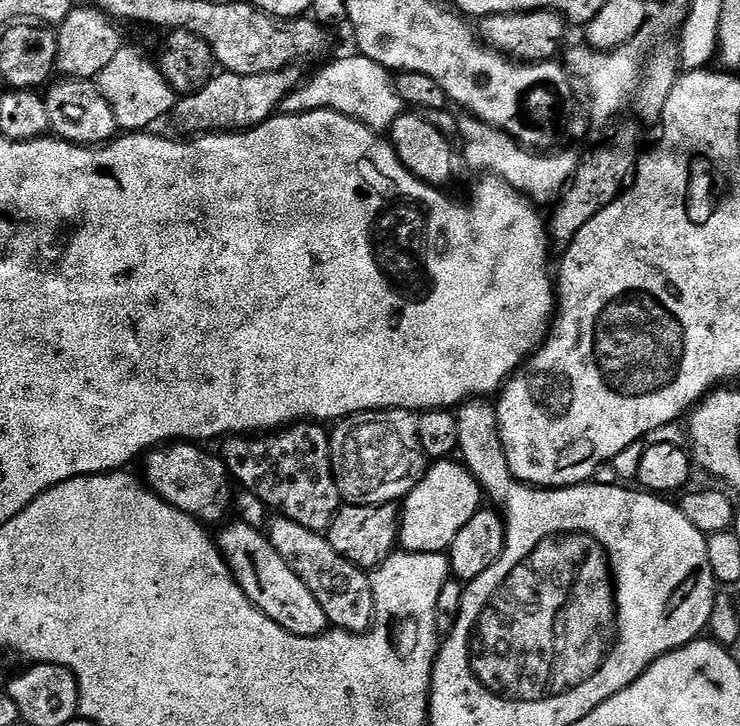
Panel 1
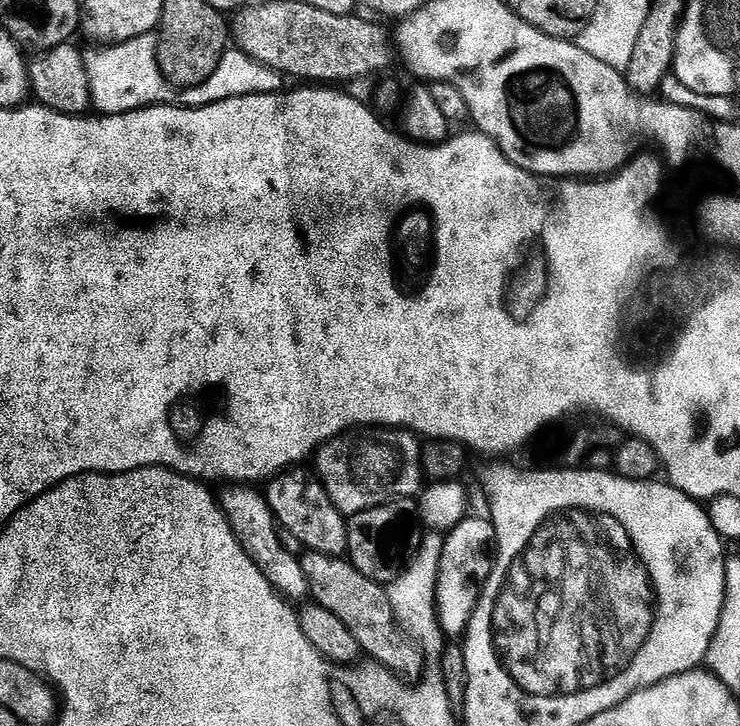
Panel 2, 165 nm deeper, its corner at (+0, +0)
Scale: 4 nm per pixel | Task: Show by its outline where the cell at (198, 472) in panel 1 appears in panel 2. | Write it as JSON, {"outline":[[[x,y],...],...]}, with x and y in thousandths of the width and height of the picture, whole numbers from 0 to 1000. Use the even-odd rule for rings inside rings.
{"outline":[[[309,665],[299,672],[303,674],[295,678],[297,700],[303,704],[303,712],[314,726],[327,758],[332,758],[349,785],[354,785],[357,795],[380,821],[395,829],[405,825],[409,828],[418,820],[416,798],[405,778],[405,766],[395,762],[389,756],[391,751],[377,744],[373,711],[365,702],[361,682],[339,667]]]}

